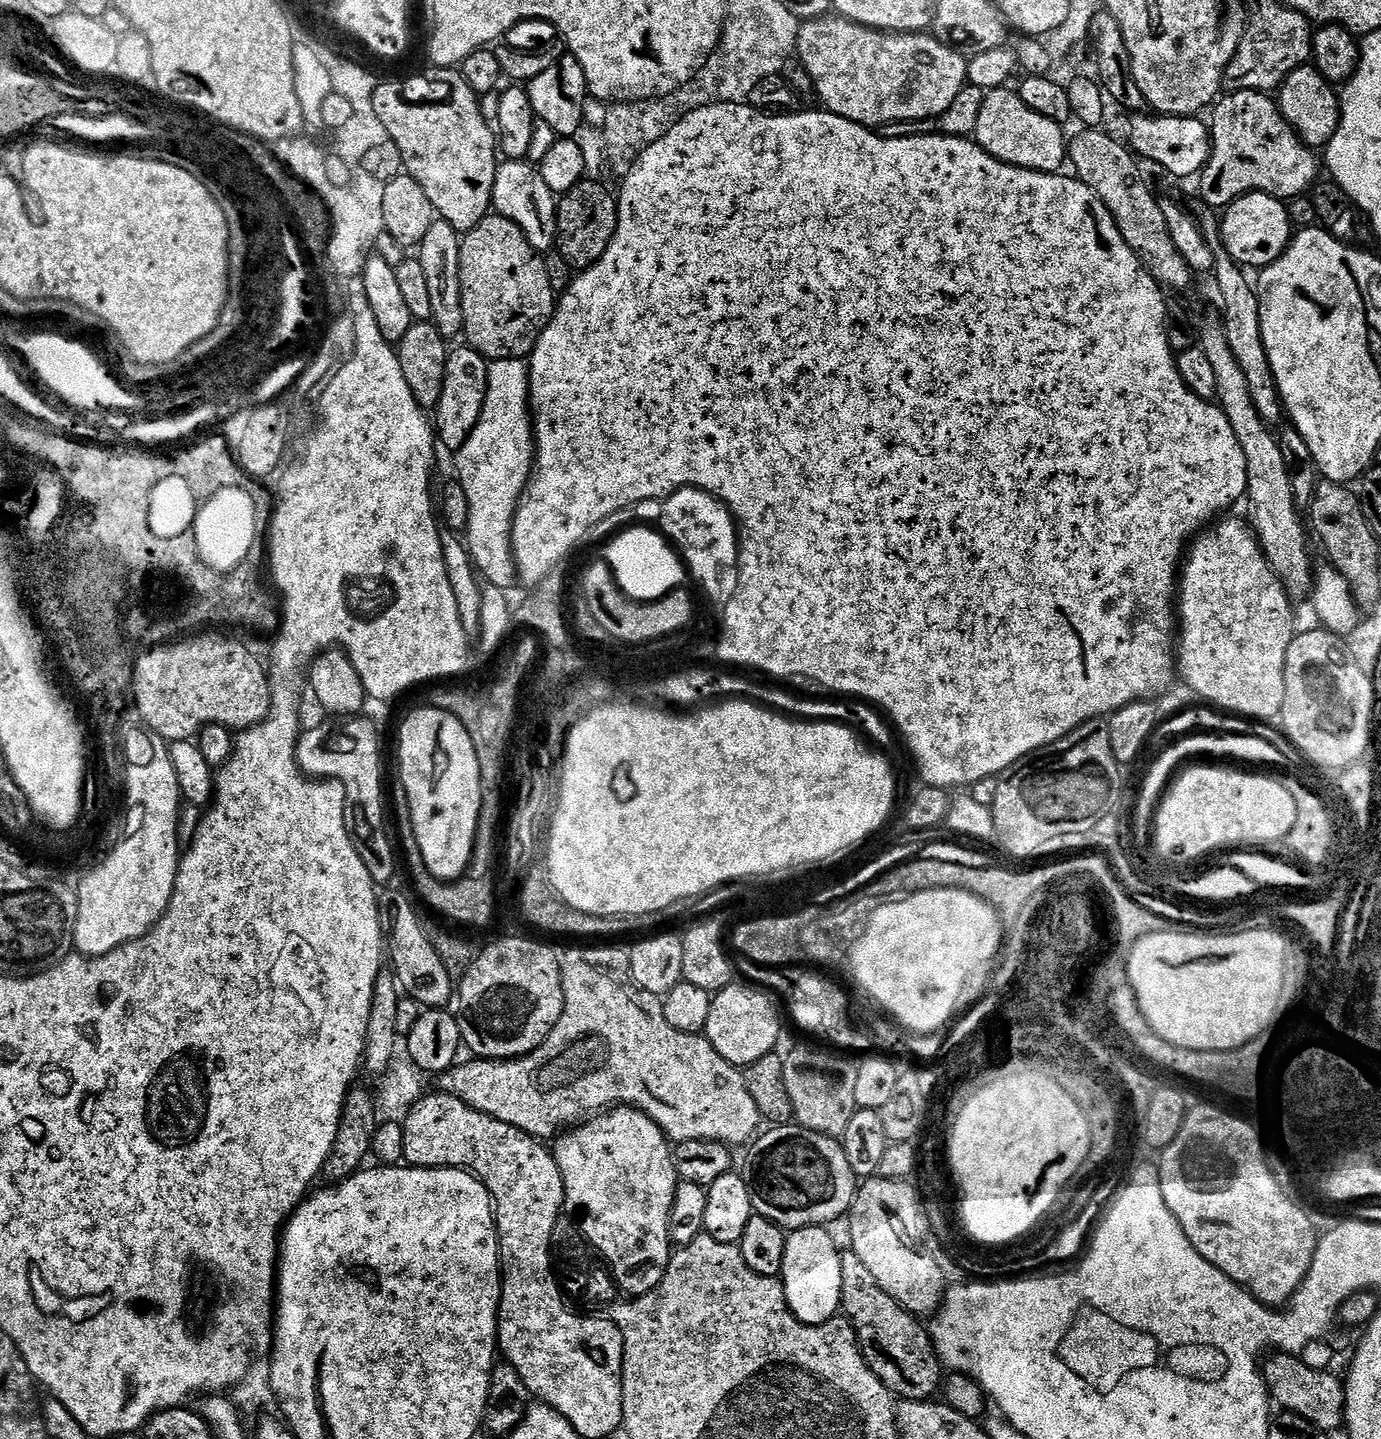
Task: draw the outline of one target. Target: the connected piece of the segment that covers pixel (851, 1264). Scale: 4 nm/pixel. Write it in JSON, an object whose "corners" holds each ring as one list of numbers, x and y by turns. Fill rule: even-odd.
{"corners":[[845,1255,842,1261,842,1312,856,1329,856,1339,860,1342,865,1362,872,1367,874,1374,878,1374,889,1392,897,1397,905,1396,917,1402,931,1401,932,1395,935,1392,937,1395,942,1388,942,1361,934,1351,933,1337,928,1337,927,1330,919,1324,921,1321,915,1315,878,1286,856,1256]]}

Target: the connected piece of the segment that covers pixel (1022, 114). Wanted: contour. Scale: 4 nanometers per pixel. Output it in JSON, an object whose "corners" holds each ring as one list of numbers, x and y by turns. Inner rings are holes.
{"corners":[[1011,87,995,88,987,93,976,125,984,136,979,137,981,147,987,148,1003,164,1029,168,1035,172,1059,173,1068,160,1069,141,1064,140,1064,128,1058,121,1035,113]]}

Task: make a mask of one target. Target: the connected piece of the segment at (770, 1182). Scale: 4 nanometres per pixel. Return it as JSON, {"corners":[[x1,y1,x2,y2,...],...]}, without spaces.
{"corners":[[792,1126,780,1148,772,1148,760,1160,756,1173,750,1176,752,1206,755,1213,768,1220,782,1221,788,1230,811,1228,806,1216,812,1216,814,1226,828,1226,831,1220,849,1215,856,1196,858,1177,850,1168,843,1143,826,1132]]}

